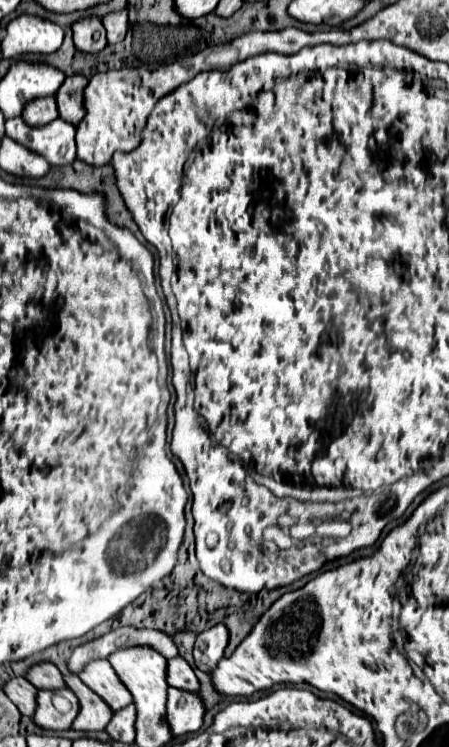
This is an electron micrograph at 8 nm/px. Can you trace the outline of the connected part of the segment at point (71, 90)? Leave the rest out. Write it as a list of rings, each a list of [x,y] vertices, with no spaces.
[[[73,75],[67,77],[65,83],[61,85],[61,89],[57,91],[55,99],[57,99],[57,111],[59,111],[59,119],[71,123],[71,125],[79,125],[81,119],[85,117],[85,107],[83,107],[83,89],[87,87],[87,79],[81,75]]]

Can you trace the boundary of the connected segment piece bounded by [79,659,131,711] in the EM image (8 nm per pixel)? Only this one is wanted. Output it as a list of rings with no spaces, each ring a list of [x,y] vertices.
[[[107,659],[89,661],[89,665],[85,665],[85,669],[79,673],[79,679],[93,693],[97,693],[109,705],[111,711],[119,711],[131,703],[129,691],[125,689],[125,685],[121,685],[119,677],[113,673],[113,667]]]

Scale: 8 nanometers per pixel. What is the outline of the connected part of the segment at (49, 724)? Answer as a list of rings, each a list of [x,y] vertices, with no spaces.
[[[39,691],[37,693],[37,711],[33,715],[33,723],[39,725],[41,729],[47,729],[47,731],[69,729],[73,719],[77,717],[77,697],[73,697],[73,693],[71,693],[71,711],[59,713],[51,703],[55,693],[57,691]]]

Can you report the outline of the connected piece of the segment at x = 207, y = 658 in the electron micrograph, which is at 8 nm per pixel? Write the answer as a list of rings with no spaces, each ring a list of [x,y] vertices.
[[[215,625],[213,629],[199,633],[195,647],[193,647],[193,659],[195,663],[207,671],[213,671],[223,657],[223,649],[227,647],[227,633],[225,625]]]

